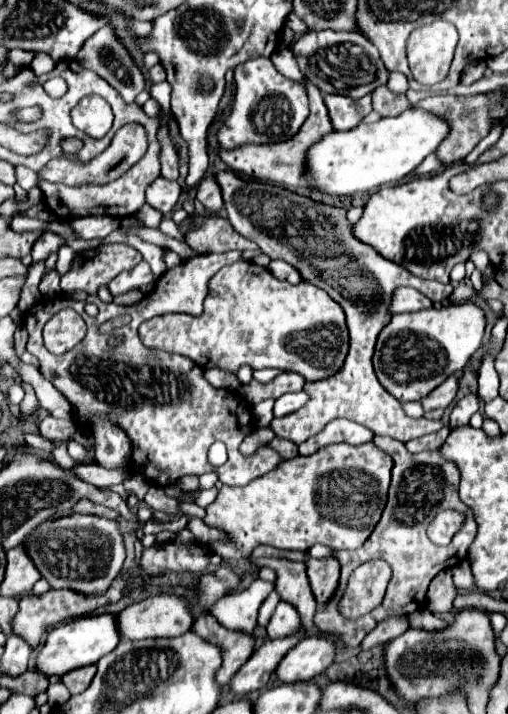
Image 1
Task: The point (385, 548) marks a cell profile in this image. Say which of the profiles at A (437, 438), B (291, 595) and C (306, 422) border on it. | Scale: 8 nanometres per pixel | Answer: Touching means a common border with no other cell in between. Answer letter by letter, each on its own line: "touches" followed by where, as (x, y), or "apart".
A: touches (421, 450)
B: touches (313, 619)
C: touches (391, 437)

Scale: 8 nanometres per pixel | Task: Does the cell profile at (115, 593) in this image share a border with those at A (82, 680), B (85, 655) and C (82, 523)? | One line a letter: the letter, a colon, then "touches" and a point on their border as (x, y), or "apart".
A: apart
B: touches (55, 627)
C: touches (87, 593)

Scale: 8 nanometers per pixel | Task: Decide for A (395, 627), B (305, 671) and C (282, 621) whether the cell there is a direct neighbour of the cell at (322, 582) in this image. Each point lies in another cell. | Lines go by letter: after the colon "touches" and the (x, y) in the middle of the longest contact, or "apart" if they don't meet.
A: apart
B: apart
C: apart

